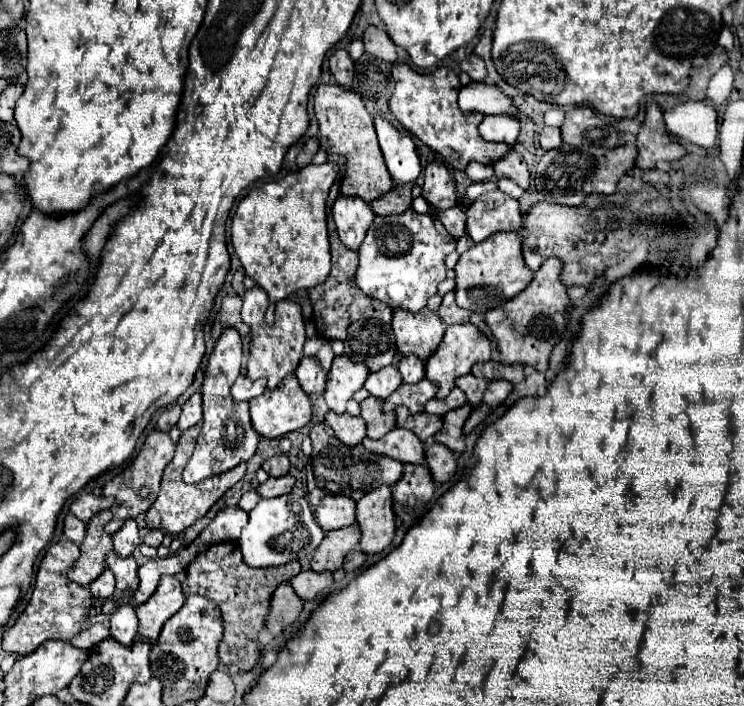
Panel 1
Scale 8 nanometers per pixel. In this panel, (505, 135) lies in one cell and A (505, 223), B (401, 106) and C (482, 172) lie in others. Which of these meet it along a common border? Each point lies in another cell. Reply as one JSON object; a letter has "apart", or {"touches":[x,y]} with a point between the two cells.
{"A":"apart","B":{"touches":[489,140]},"C":"apart"}

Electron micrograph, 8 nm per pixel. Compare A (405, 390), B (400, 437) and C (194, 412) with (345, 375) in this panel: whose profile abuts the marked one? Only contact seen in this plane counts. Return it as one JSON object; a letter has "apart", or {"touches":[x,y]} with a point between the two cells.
{"A":"apart","B":"apart","C":"apart"}

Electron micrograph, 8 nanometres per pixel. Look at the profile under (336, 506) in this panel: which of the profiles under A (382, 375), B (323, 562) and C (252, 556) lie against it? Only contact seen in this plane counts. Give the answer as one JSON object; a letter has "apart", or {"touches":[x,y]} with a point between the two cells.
{"A":"apart","B":{"touches":[339,528]},"C":{"touches":[317,522]}}

